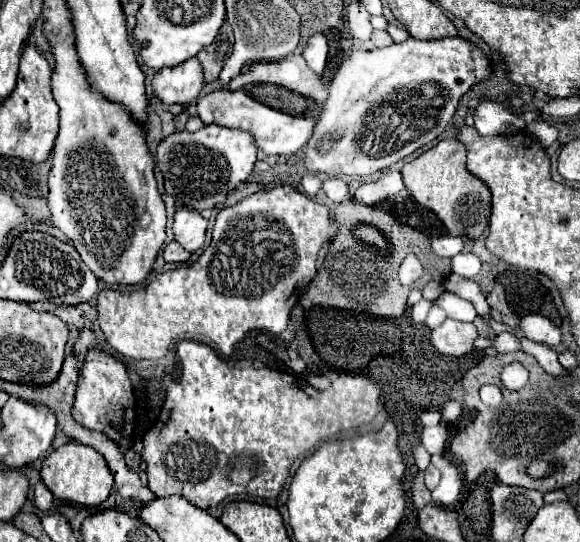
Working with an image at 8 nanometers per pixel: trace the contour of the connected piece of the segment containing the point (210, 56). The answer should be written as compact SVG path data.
M228 21L224 23L224 27L220 29L220 33L218 33L216 39L218 41L214 41L210 47L206 47L204 51L200 51L200 55L196 55L198 61L200 61L200 65L202 65L202 69L204 69L206 83L214 83L218 79L218 75L220 75L220 71L224 67L226 57L230 57L230 53L232 53L234 35L232 35L232 29L230 29Z

